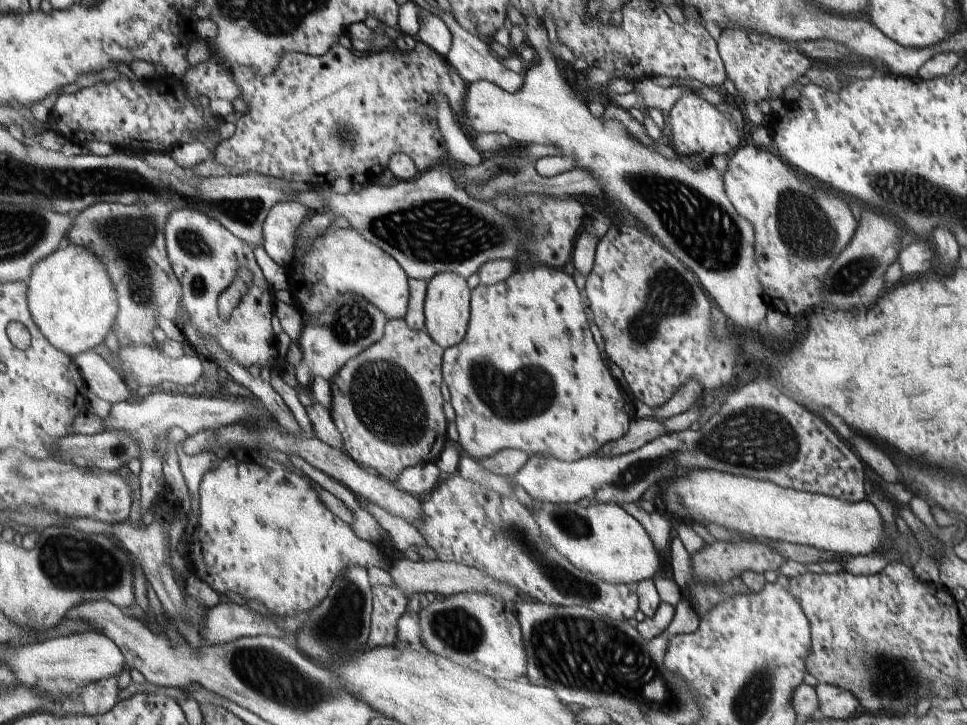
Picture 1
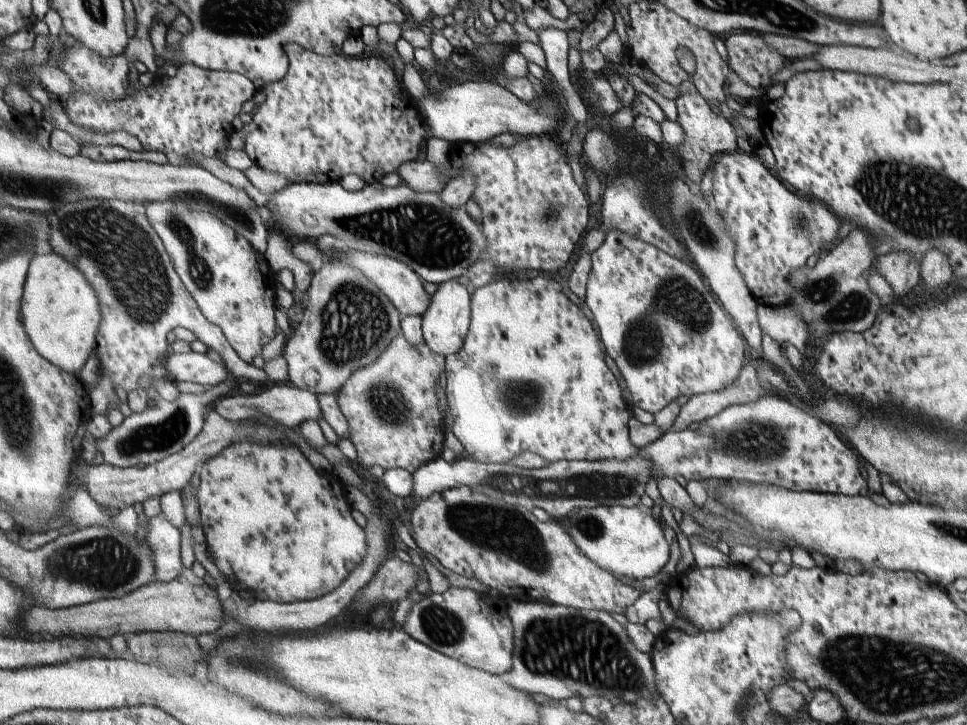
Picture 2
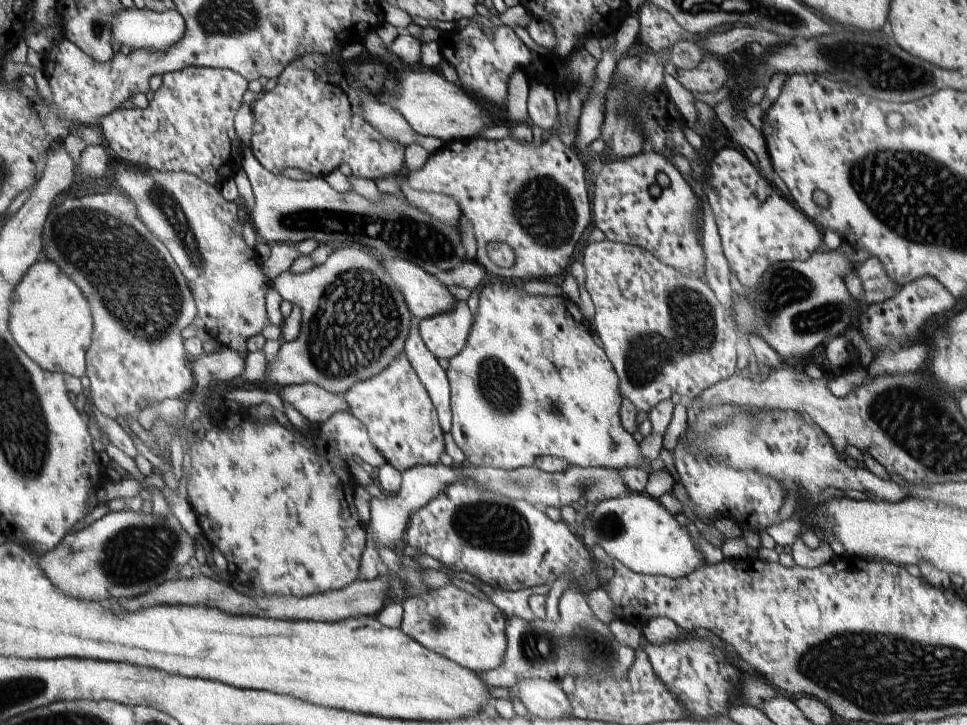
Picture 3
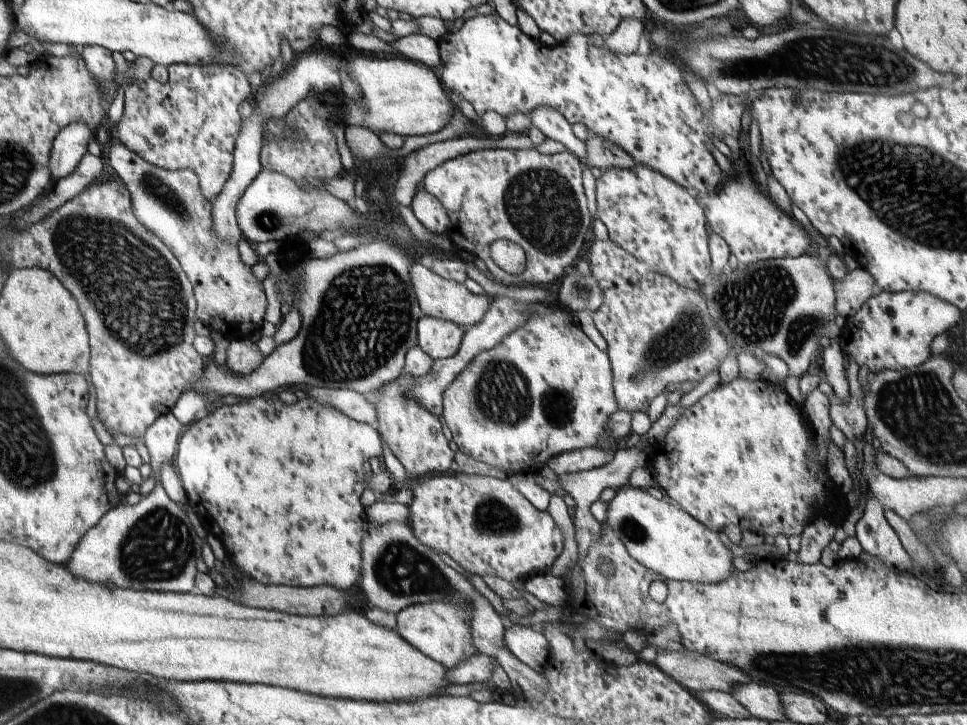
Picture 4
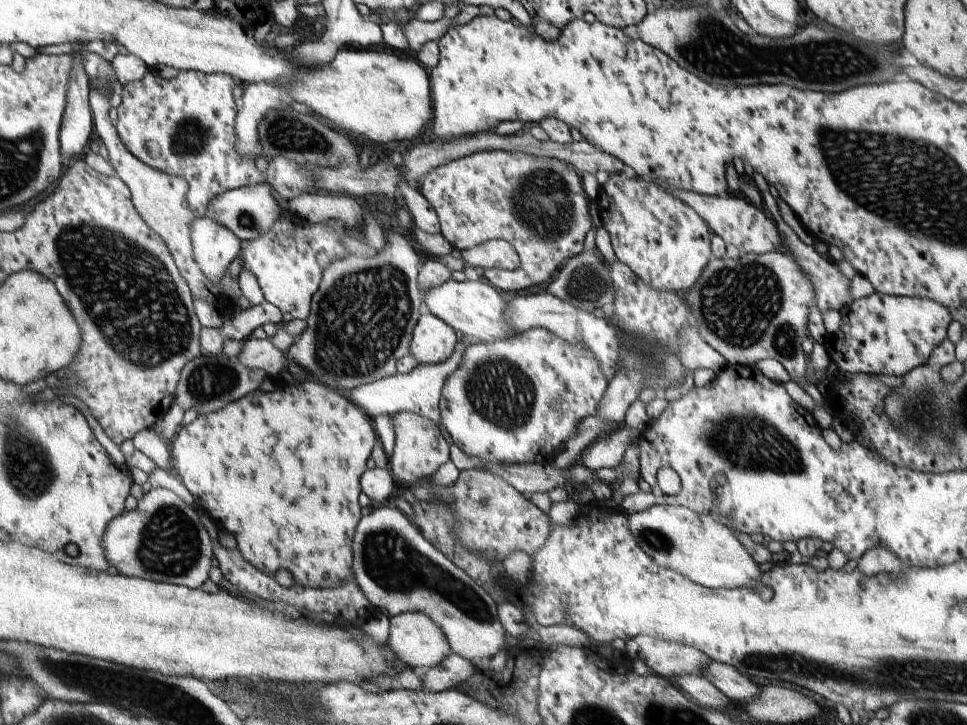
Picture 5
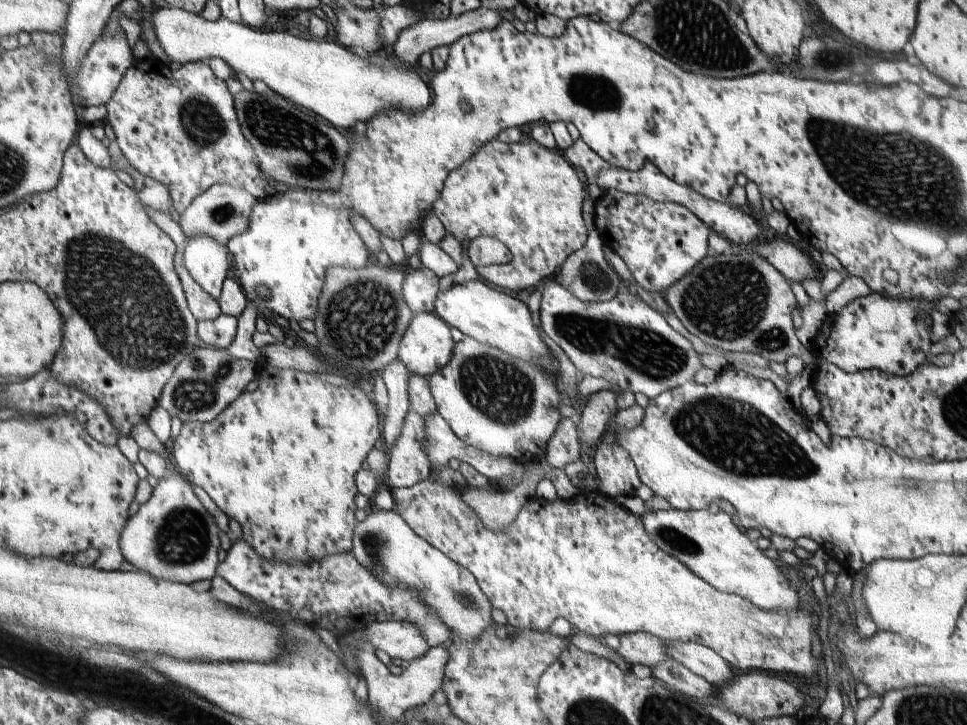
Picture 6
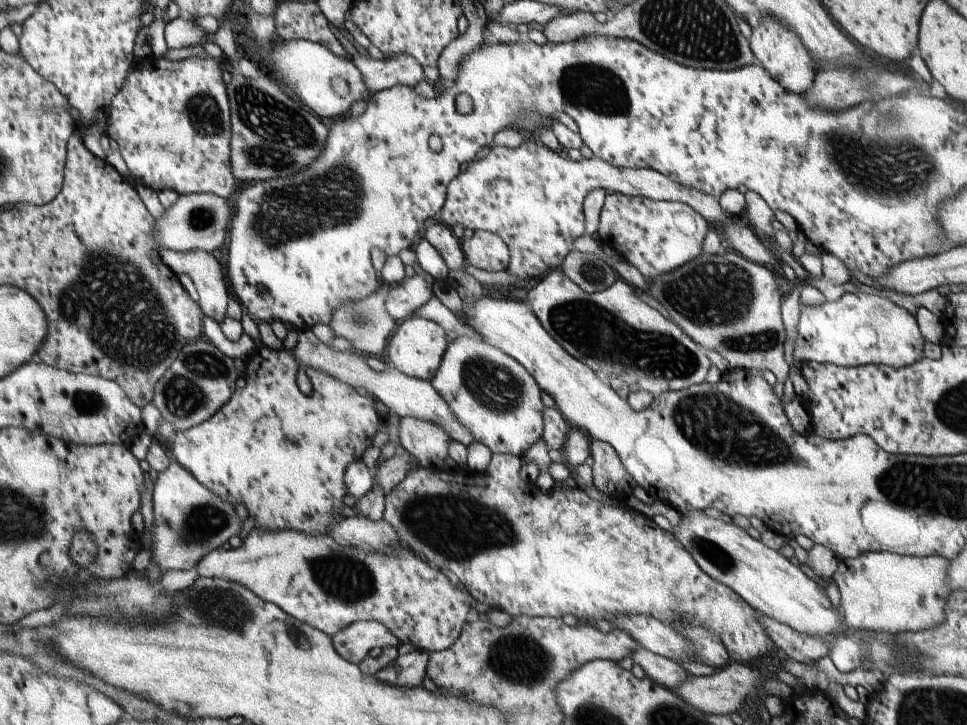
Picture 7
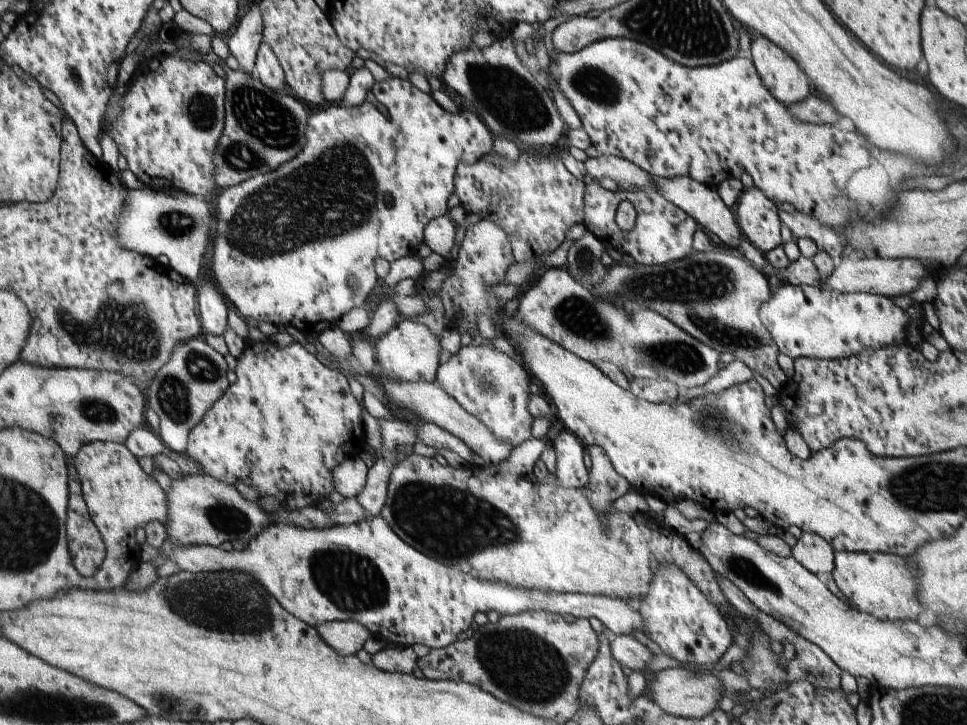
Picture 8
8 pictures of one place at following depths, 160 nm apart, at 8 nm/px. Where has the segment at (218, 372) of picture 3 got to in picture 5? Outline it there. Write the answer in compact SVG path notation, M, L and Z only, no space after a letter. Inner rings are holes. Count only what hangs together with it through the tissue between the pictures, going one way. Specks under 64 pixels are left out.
M250 336L244 339L237 357L247 367L265 370L271 377L288 366L284 352L276 349L268 338L257 340Z

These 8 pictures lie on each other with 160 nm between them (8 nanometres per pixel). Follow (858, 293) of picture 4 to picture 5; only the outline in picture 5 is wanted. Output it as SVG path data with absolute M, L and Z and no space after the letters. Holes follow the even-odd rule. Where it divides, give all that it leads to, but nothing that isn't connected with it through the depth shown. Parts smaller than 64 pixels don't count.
M758 188L762 196L762 202L767 206L770 211L770 216L772 220L776 223L778 232L781 234L782 242L786 245L786 252L791 257L794 257L802 270L806 273L809 281L812 282L815 288L815 295L817 296L817 306L821 312L826 312L826 310L840 310L845 304L852 304L852 295L849 291L851 280L842 275L840 269L838 269L837 263L831 261L831 259L826 258L822 251L817 248L813 248L811 245L806 245L798 236L794 233L794 230L790 228L780 216L778 211L776 199L771 195L768 188Z

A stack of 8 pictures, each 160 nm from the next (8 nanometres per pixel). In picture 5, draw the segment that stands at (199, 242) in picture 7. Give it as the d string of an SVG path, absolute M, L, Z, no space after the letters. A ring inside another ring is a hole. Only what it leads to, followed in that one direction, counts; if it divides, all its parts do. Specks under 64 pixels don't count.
M268 182L230 189L213 198L206 211L206 217L212 217L226 225L241 240L251 241L272 228L275 220L278 220L282 214L290 214L278 204L273 192Z

